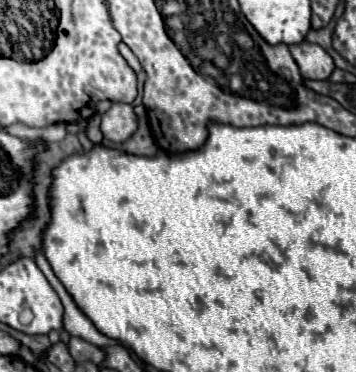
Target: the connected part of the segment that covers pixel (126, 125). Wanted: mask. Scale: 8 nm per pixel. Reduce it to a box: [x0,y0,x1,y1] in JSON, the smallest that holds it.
[100,103,138,143]

